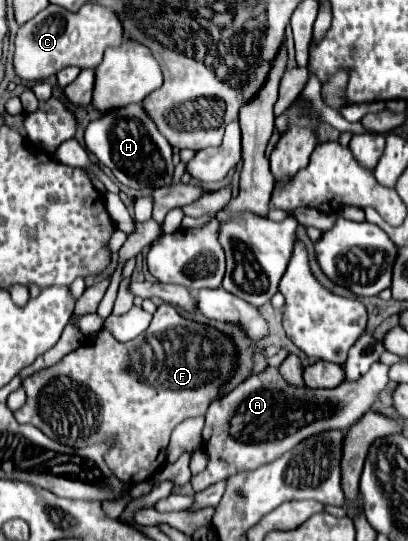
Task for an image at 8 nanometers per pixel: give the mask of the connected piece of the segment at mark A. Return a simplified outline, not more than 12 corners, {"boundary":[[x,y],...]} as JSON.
{"boundary":[[375,362],[331,390],[271,366],[215,400],[193,492],[345,430],[389,384]]}

